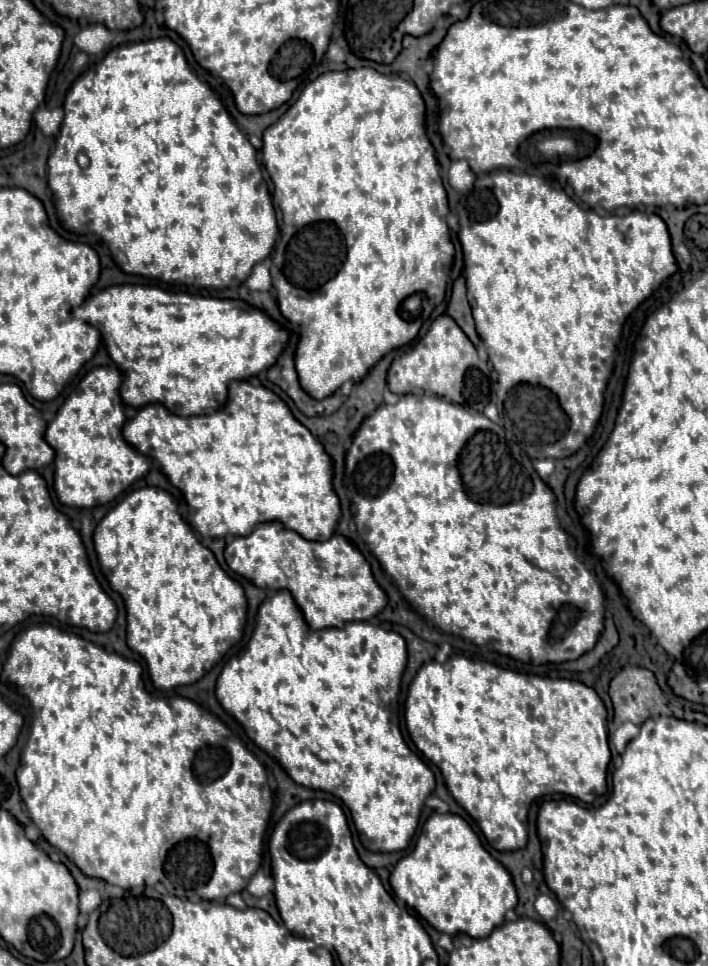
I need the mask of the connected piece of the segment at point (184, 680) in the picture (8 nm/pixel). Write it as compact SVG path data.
M143 487L143 489L137 489L137 491L129 493L115 509L111 509L103 517L103 521L95 529L93 539L95 539L95 551L97 551L103 573L107 575L111 587L125 599L125 605L127 605L127 645L147 661L149 677L151 677L151 681L157 689L167 691L167 689L173 689L173 687L179 687L179 685L189 685L189 683L199 681L243 637L243 629L245 629L245 621L247 621L247 597L245 597L245 591L243 591L241 583L231 579L221 569L221 565L217 563L213 551L207 549L205 545L201 545L201 541L197 539L193 527L181 517L175 497L171 493L167 493L165 489L161 489L161 487Z

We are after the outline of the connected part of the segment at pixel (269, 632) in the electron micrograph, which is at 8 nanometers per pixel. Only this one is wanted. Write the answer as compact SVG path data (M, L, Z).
M287 589L277 591L273 597L265 599L259 607L257 613L257 625L255 631L251 635L251 641L247 643L247 649L243 655L233 657L225 669L221 671L219 679L217 679L217 699L219 703L225 707L225 711L229 715L233 715L247 731L247 735L271 757L275 757L285 771L289 773L289 777L305 787L311 789L323 789L333 793L335 797L339 797L351 811L353 823L361 835L361 843L369 849L369 851L401 851L409 845L417 823L419 823L419 815L423 809L425 799L431 795L431 791L435 789L435 775L433 771L425 765L425 761L415 755L409 745L403 739L401 727L399 727L399 715L397 715L397 697L399 697L399 687L401 687L401 677L407 665L407 645L405 639L395 633L395 631L385 631L377 625L371 623L363 623L363 621L355 621L355 623L347 623L343 629L319 629L319 631L311 631L305 623L305 617L301 613L301 609L295 605L295 599L291 597L291 593Z

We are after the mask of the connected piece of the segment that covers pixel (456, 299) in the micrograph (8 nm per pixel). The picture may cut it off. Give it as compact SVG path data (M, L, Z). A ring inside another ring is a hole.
M457 277L451 289L451 301L447 307L447 313L457 321L457 325L465 331L465 335L479 347L481 339L475 331L475 321L471 315L471 307L467 301L467 287L465 287L465 277Z

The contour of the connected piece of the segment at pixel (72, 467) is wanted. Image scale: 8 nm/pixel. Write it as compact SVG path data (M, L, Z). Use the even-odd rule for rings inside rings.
M97 367L93 369L77 389L65 399L57 417L49 423L45 439L55 449L55 493L61 503L71 507L95 507L113 501L119 493L123 493L133 481L141 479L149 473L149 457L141 455L133 445L129 445L123 437L125 405L119 397L123 373L117 367Z

